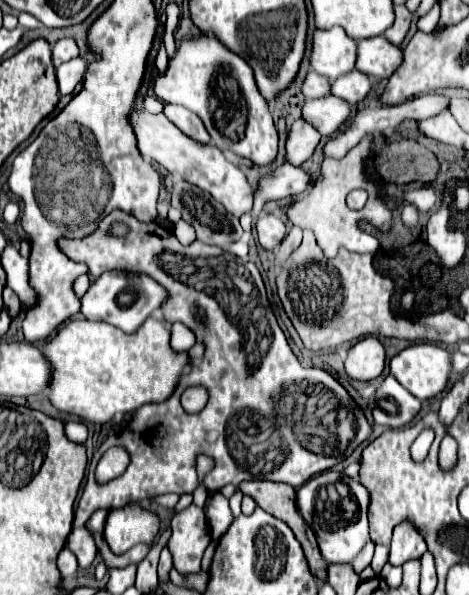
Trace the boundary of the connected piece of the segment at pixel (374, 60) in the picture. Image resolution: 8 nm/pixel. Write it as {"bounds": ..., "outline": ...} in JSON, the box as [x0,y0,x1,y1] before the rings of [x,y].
{"bounds":[356,36,402,80],"outline":[[[384,36],[366,38],[358,42],[356,68],[368,76],[386,80],[400,66],[402,50],[388,42]]]}

